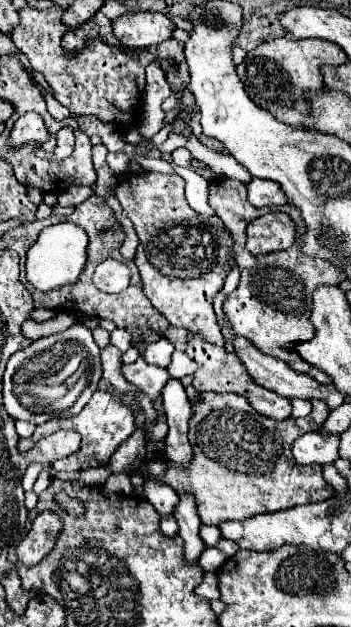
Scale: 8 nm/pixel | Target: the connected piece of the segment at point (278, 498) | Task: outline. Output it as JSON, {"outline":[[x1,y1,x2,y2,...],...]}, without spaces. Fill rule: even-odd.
{"outline":[[200,394,200,400,190,400,192,418,188,440,192,446,192,462,188,466,178,466,176,462,162,458,166,462,166,472,158,478,162,484,172,486,178,494,192,494,196,500,198,516,202,524,218,526,228,520,246,520,256,514,278,512,298,504,322,502,334,494,334,488,324,480,322,466,298,466,292,458,292,442,310,430,320,430,324,420,328,418,328,406,322,400,316,400,316,408,306,418,288,418,288,420,270,420,260,416,250,404,238,394]]}

